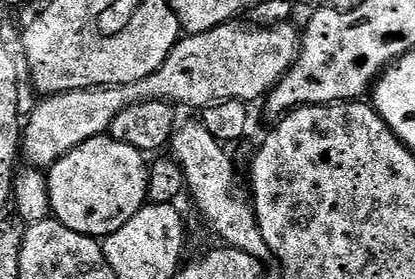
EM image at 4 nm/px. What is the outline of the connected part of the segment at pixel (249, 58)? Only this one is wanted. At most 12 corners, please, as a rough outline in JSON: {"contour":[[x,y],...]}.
{"contour":[[300,30],[183,35],[145,79],[53,93],[21,153],[44,171],[138,101],[202,111],[262,100]]}

